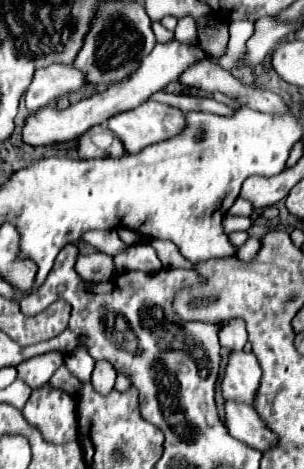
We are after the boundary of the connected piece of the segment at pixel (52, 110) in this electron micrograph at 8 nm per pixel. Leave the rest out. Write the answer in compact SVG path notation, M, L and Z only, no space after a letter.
M176 39L168 43L157 43L155 49L141 59L141 65L137 73L131 79L123 79L123 83L115 83L115 87L107 87L101 93L93 93L85 99L81 99L77 105L71 105L73 109L61 109L57 105L47 105L39 109L37 113L29 115L23 125L23 143L31 147L43 147L53 143L67 143L71 139L77 139L95 125L103 125L107 119L111 119L117 113L135 109L139 103L147 101L155 91L163 89L167 83L177 81L179 75L205 57L203 49L199 45L187 45Z

